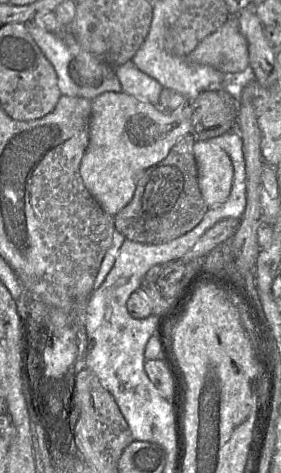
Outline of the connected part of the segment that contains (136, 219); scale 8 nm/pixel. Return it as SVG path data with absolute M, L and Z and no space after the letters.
M192 133L183 136L166 158L146 169L139 178L132 200L114 216L115 230L128 240L143 244L172 241L194 229L208 211L198 184Z

